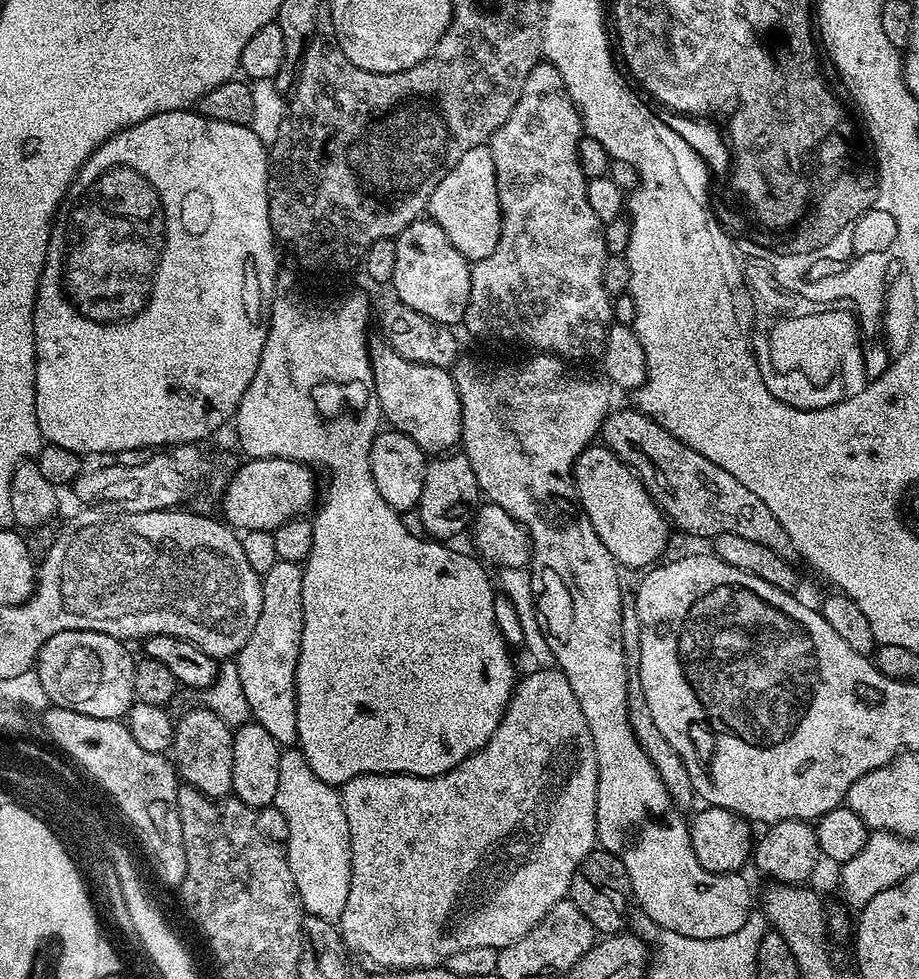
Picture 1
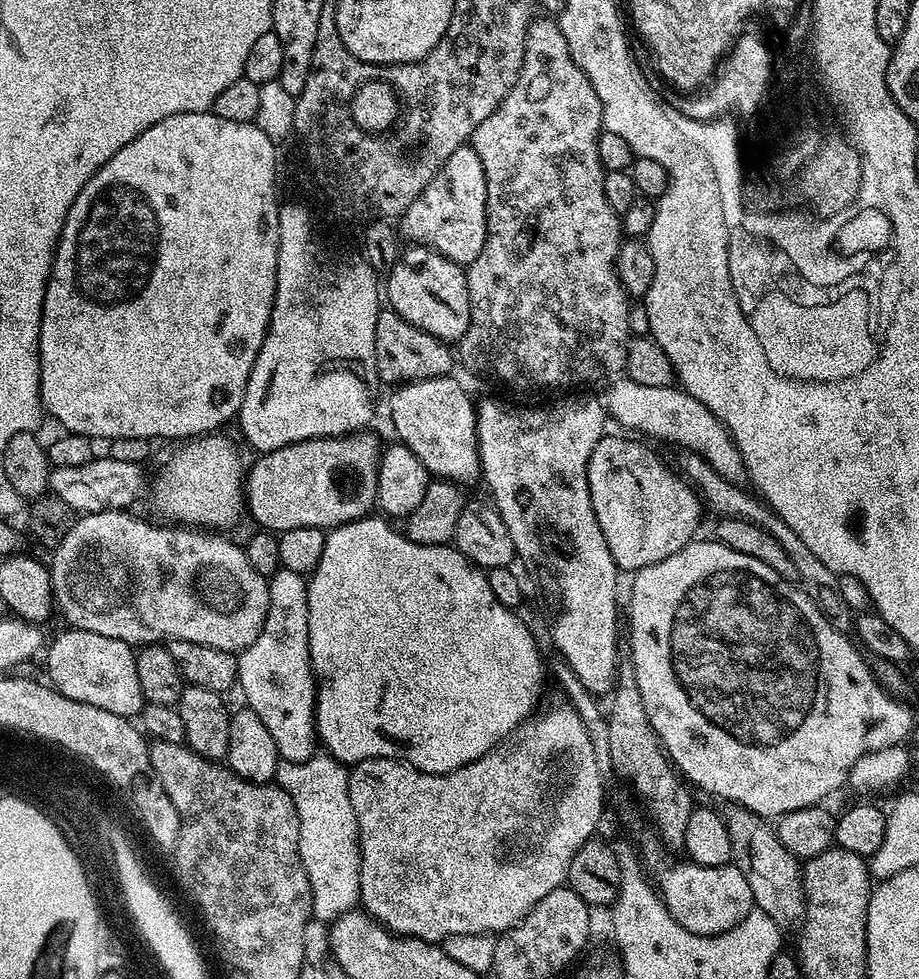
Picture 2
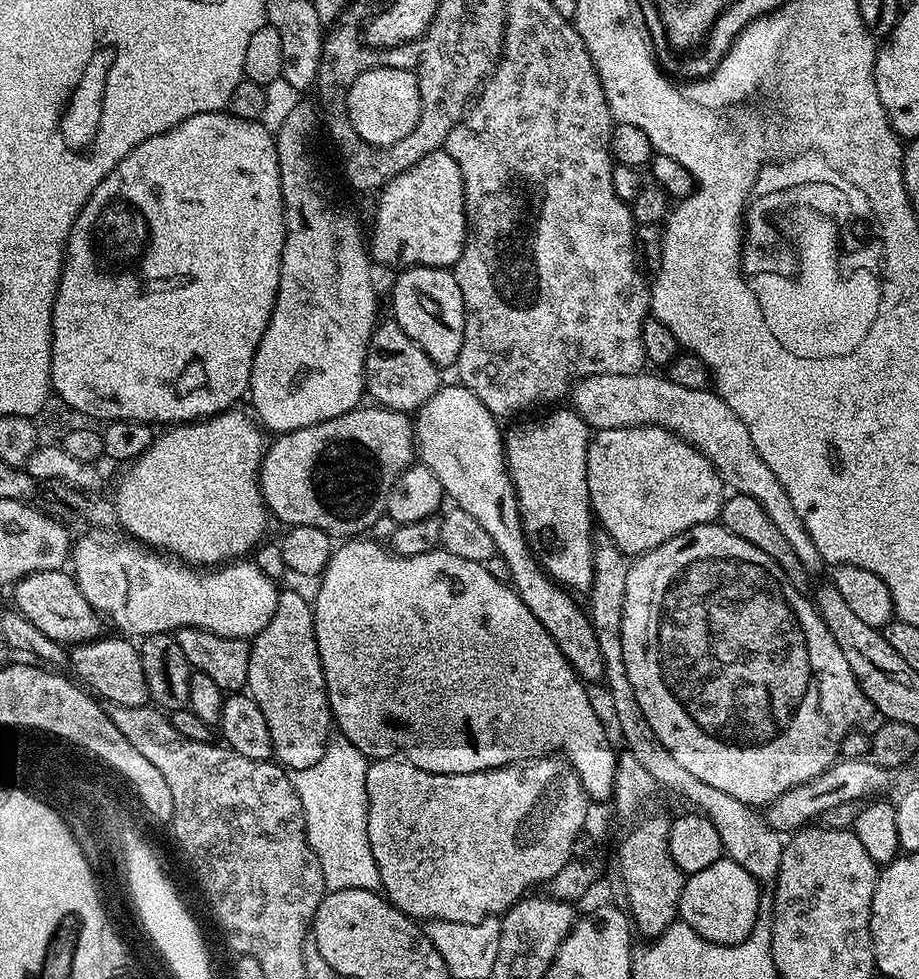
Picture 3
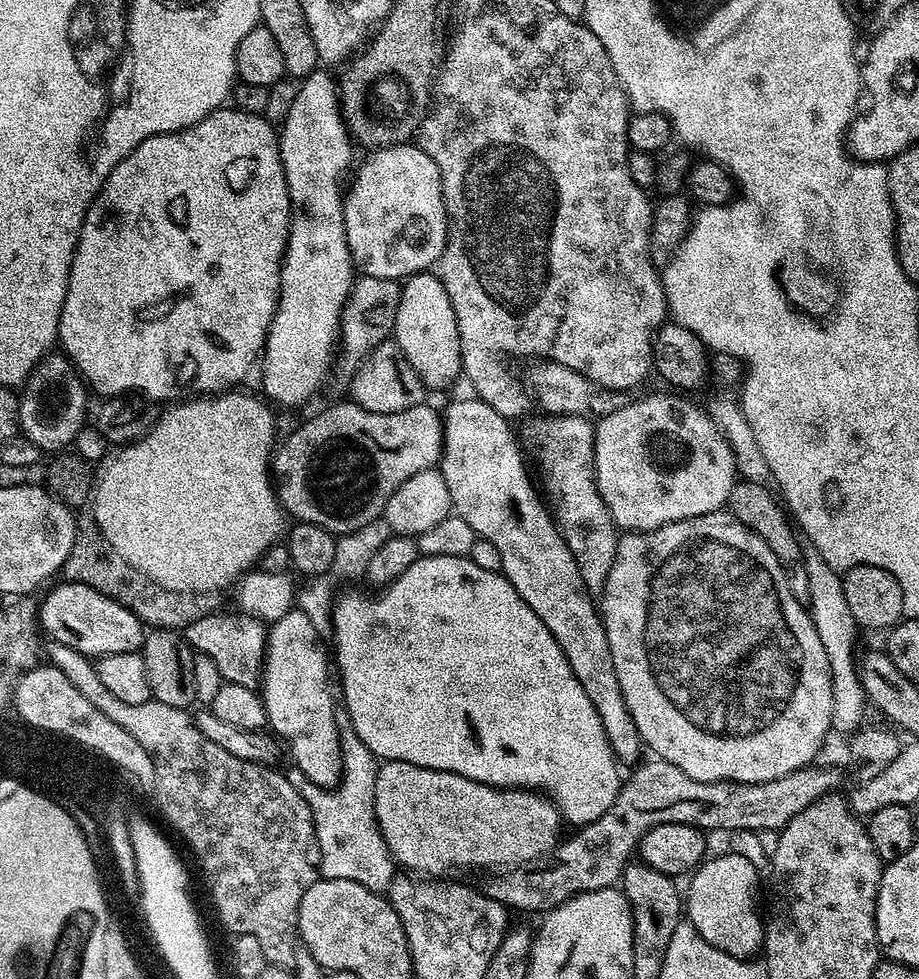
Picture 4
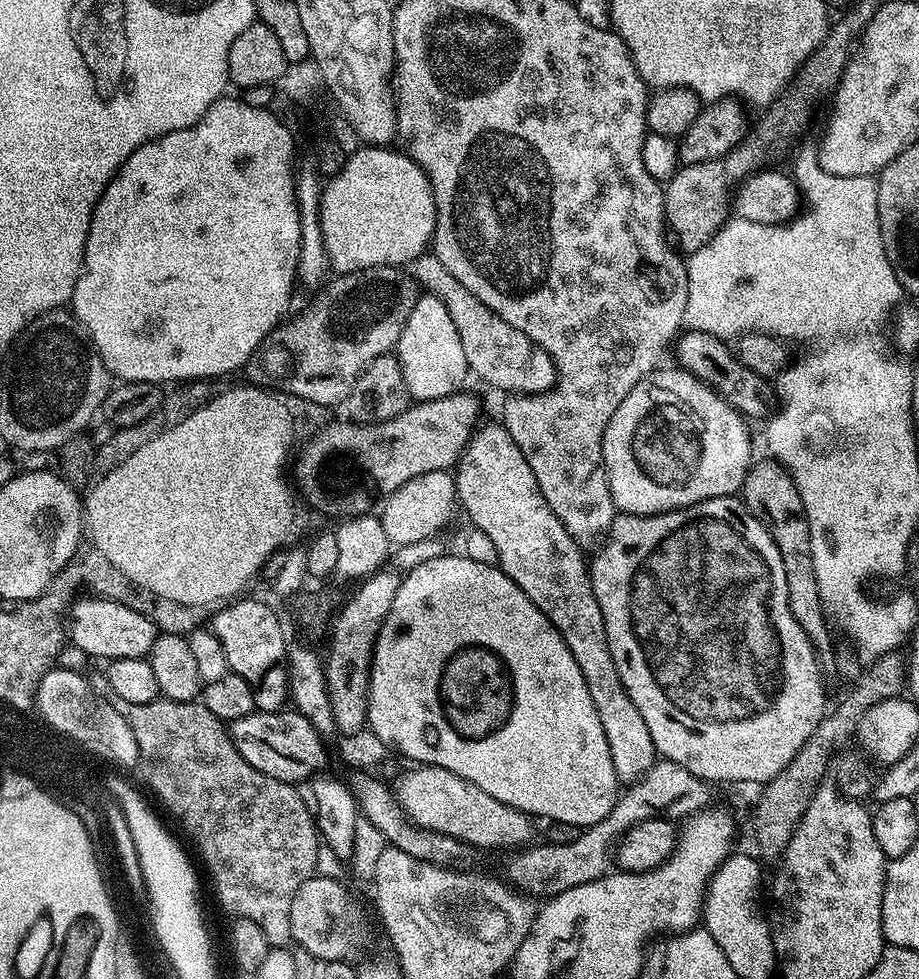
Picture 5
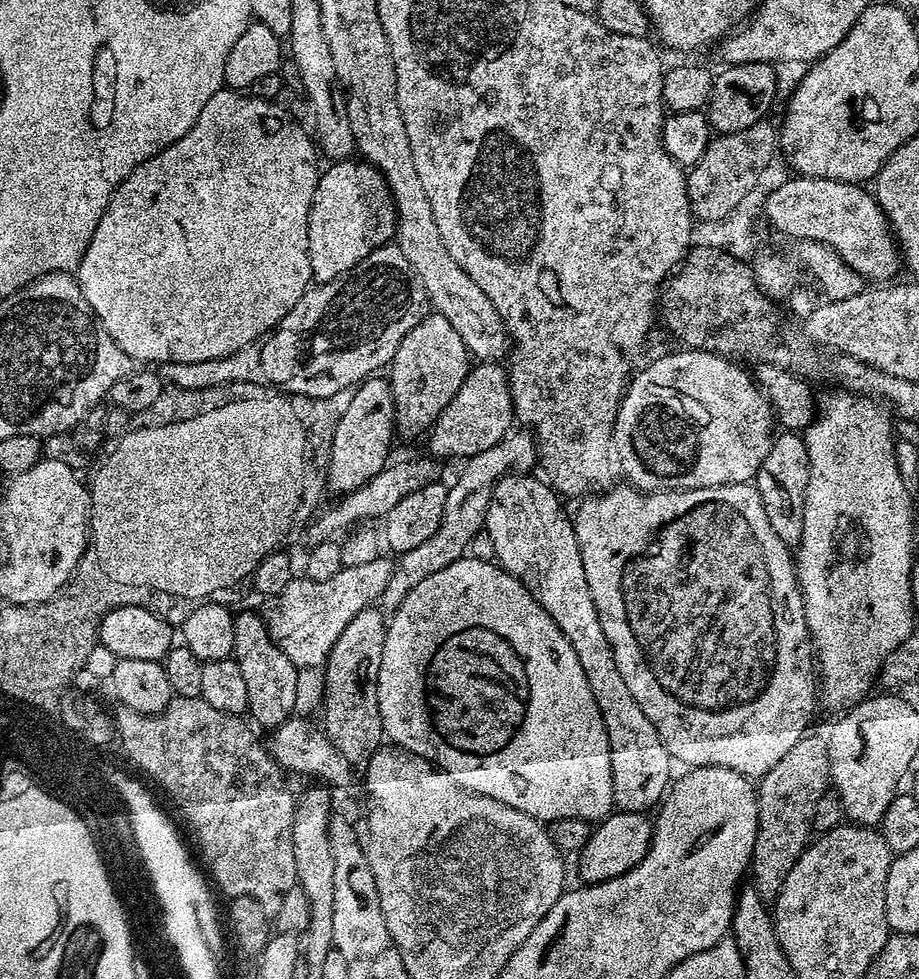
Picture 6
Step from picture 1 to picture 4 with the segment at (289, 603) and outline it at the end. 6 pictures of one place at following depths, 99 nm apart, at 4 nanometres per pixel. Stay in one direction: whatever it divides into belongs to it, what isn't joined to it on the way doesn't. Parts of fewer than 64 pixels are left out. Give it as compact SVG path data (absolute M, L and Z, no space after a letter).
M297 606L292 607L289 612L282 614L282 618L271 621L268 628L268 649L264 655L264 674L260 678L259 691L264 697L264 709L268 715L267 727L286 745L286 752L292 755L291 763L298 770L302 770L302 774L306 774L306 778L310 778L310 782L314 782L320 788L335 788L340 782L342 774L342 750L340 749L340 739L338 738L338 726L336 725L337 705L332 705L332 692L328 689L328 664L330 668L330 652L324 649L325 641L320 638L318 632L314 630L313 623L307 618Z

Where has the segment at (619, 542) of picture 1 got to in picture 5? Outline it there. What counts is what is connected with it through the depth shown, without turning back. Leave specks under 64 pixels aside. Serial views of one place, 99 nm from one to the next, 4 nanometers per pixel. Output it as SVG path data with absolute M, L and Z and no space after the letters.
M679 366L664 367L657 367L656 371L647 376L645 380L638 382L638 386L634 386L634 390L630 390L630 394L626 394L626 398L622 398L622 406L618 406L618 410L614 410L614 418L610 418L610 422L606 426L606 434L602 442L604 469L608 475L608 485L610 486L612 501L616 503L616 511L626 516L653 516L686 506L694 506L698 502L706 502L710 498L737 495L743 489L748 469L754 463L752 436L748 433L747 426L744 425L746 423L745 417L733 409L708 384L704 384L686 369Z

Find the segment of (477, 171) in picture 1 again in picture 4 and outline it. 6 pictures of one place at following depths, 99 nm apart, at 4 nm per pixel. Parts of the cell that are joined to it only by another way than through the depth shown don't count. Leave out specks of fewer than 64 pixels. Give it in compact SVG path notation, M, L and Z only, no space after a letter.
M397 142L367 153L364 165L355 169L356 177L346 188L344 198L344 225L350 246L352 263L360 276L403 281L419 272L429 271L439 261L448 245L448 215L442 198L442 178L434 158L415 143Z

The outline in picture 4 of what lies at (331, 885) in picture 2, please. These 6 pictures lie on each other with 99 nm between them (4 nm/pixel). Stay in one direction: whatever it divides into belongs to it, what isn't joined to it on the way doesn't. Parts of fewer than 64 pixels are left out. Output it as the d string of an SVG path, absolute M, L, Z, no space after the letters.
M337 711L336 725L342 750L342 774L339 784L335 788L320 788L314 782L310 782L310 778L306 778L306 774L302 774L302 770L298 770L295 766L289 767L286 775L290 786L294 786L294 790L298 790L298 794L302 794L302 798L306 798L312 811L316 837L320 847L321 877L325 880L346 878L346 882L358 882L362 886L366 886L366 890L374 890L384 894L391 889L398 868L388 853L388 847L384 836L380 833L380 827L374 814L374 782L376 781L378 757L370 750L370 746L366 746L366 742L362 742L362 738L358 738L358 730L354 730L354 722L350 722L348 712Z

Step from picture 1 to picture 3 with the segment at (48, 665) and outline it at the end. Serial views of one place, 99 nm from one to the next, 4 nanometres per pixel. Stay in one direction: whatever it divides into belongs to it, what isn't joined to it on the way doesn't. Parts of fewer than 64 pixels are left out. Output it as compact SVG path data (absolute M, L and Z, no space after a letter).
M101 635L95 640L87 640L85 644L77 644L71 649L70 668L76 671L75 679L89 693L95 694L101 701L109 704L121 704L122 706L148 704L146 674L142 674L139 647L123 635L111 635Z

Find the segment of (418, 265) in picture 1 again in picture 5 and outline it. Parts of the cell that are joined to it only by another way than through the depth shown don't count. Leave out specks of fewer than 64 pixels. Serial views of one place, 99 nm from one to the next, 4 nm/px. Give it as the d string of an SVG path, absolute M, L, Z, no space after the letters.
M424 294L417 299L414 310L410 310L410 318L406 318L394 355L400 363L402 382L406 382L409 397L416 402L451 396L465 387L464 379L470 376L458 330L454 330L446 306L442 306L436 296Z

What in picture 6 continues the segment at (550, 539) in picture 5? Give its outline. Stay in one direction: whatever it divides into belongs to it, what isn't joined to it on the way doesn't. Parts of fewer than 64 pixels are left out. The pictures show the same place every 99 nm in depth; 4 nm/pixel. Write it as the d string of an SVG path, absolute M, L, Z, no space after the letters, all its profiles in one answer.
M509 474L492 487L483 531L488 532L490 542L494 542L495 559L499 567L509 572L535 598L538 606L546 610L558 630L562 630L566 642L570 642L574 654L578 654L578 662L582 662L586 682L590 682L590 690L594 694L608 735L613 805L621 812L647 813L648 808L655 809L664 799L673 775L673 761L658 730L654 730L654 722L650 722L650 718L642 714L642 706L634 702L634 694L630 694L618 670L618 662L614 662L614 650L610 650L610 642L606 642L606 634L602 634L602 622L598 622L598 610L590 594L590 582L586 582L586 570L582 566L582 554L573 521L564 513L564 508L560 505L561 497L543 479L535 480L534 477L532 474Z

